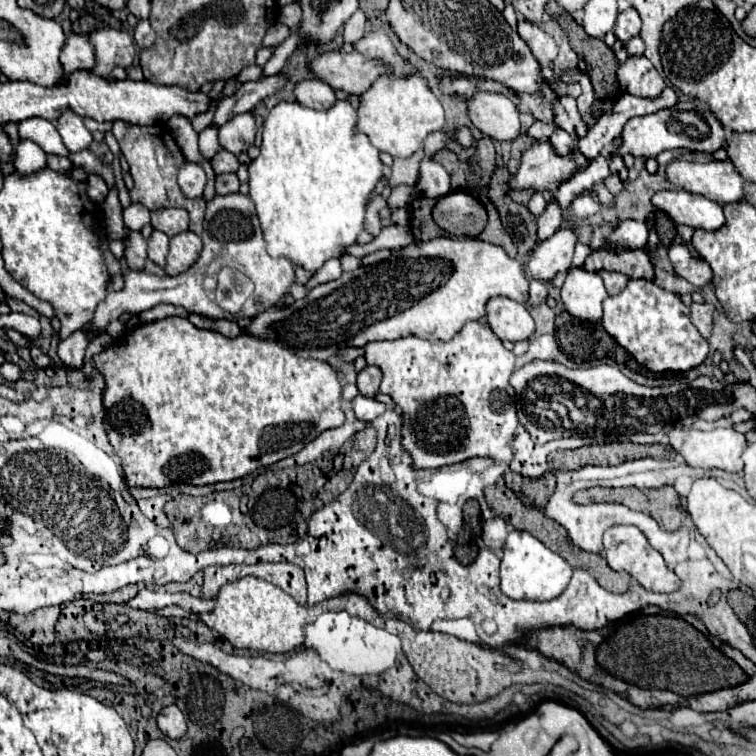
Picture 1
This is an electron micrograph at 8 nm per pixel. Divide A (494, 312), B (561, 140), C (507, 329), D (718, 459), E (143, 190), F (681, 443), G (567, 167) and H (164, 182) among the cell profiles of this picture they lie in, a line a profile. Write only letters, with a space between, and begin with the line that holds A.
A C
B
D F
E H
G

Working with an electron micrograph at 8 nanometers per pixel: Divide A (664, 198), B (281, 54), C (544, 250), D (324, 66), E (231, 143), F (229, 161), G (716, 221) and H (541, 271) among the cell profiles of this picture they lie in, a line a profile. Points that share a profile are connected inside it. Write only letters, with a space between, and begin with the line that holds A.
A G
B
C H
D
E
F

